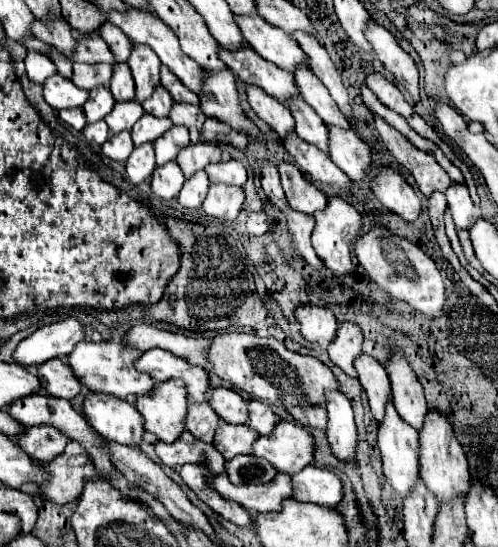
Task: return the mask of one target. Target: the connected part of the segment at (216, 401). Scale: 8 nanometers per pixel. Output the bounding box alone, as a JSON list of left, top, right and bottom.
[209,388,247,424]

